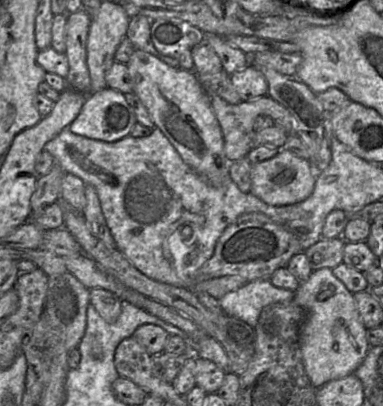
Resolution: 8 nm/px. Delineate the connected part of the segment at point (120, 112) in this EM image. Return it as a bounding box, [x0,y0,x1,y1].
[68,87,136,142]

